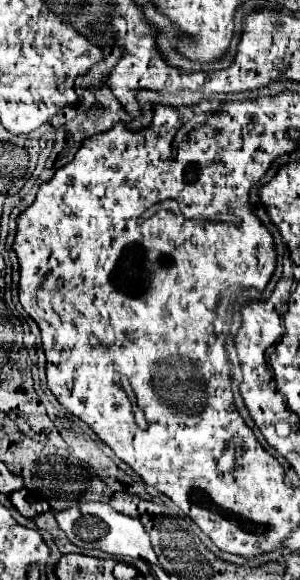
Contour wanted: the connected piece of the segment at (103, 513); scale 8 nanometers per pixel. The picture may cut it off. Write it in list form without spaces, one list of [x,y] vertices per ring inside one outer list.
[[[83,502],[77,506],[71,506],[63,512],[57,512],[57,524],[67,534],[67,538],[79,546],[79,548],[97,548],[113,556],[131,556],[131,558],[143,558],[149,564],[157,564],[157,556],[151,548],[149,534],[145,532],[143,524],[135,518],[129,518],[121,512],[115,512],[105,502]]]

